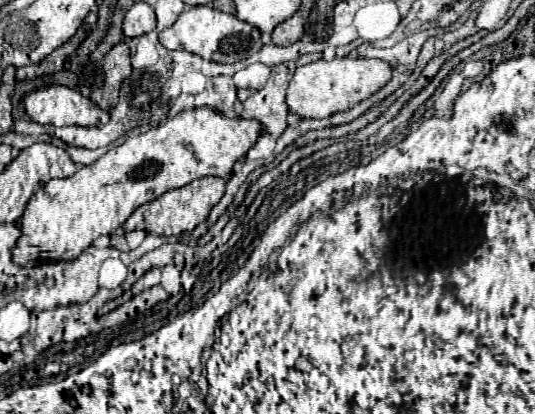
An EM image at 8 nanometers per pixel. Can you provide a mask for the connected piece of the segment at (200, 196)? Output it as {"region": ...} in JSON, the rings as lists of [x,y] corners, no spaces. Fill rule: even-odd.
{"region":[[[206,176],[200,180],[194,180],[182,188],[176,190],[168,190],[166,194],[162,194],[160,198],[142,204],[140,208],[136,208],[136,212],[124,222],[124,230],[144,230],[148,234],[160,234],[160,236],[180,236],[186,230],[194,230],[198,224],[202,224],[210,210],[220,202],[220,198],[224,196],[226,190],[226,180],[224,178],[216,178],[216,176]]]}

